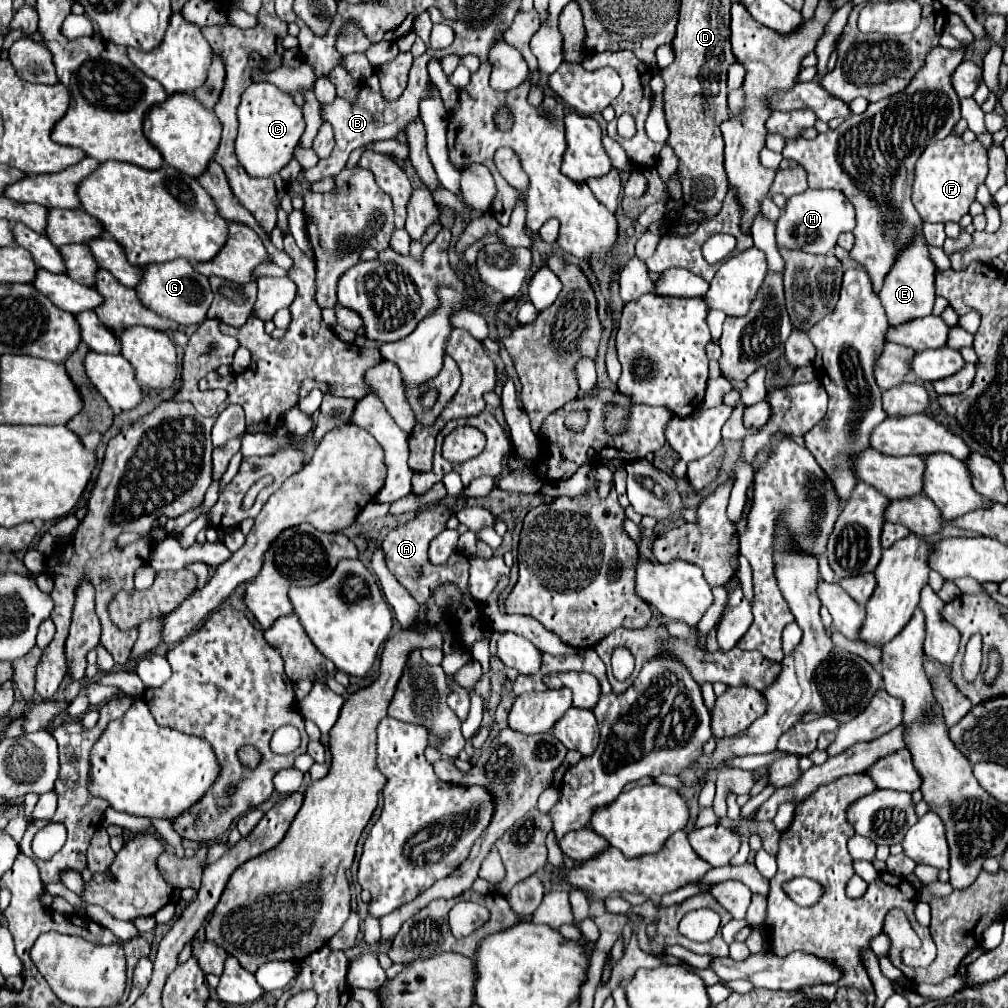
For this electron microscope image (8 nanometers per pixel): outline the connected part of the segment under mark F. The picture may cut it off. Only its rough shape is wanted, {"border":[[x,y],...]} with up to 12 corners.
{"border":[[954,132],[916,164],[922,222],[960,222],[988,174],[976,140]]}

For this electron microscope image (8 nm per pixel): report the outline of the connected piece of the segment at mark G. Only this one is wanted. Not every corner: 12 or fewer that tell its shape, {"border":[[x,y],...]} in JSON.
{"border":[[188,260],[152,264],[136,288],[142,304],[180,326],[212,304],[206,276]]}

